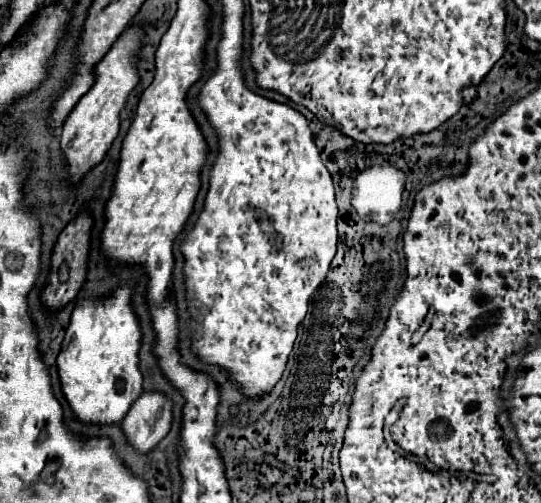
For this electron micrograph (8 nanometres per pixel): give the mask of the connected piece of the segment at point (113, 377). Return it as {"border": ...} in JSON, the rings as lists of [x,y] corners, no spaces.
{"border":[[[123,283],[113,297],[79,301],[57,357],[61,391],[77,421],[93,425],[119,425],[123,421],[133,401],[141,395],[143,375],[139,371],[139,347],[141,329],[131,307],[129,283]]]}

